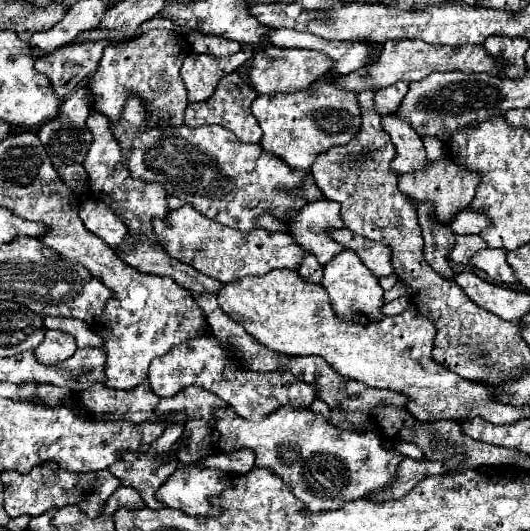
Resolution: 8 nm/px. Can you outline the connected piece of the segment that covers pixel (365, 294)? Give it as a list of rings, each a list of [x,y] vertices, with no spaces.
[[[351,249],[341,251],[337,257],[331,259],[331,263],[325,267],[325,275],[323,275],[323,283],[321,283],[331,299],[331,305],[337,313],[337,317],[341,319],[349,319],[361,325],[369,325],[373,321],[381,321],[383,313],[383,289],[377,281],[377,277],[363,265],[363,261],[351,253]]]

